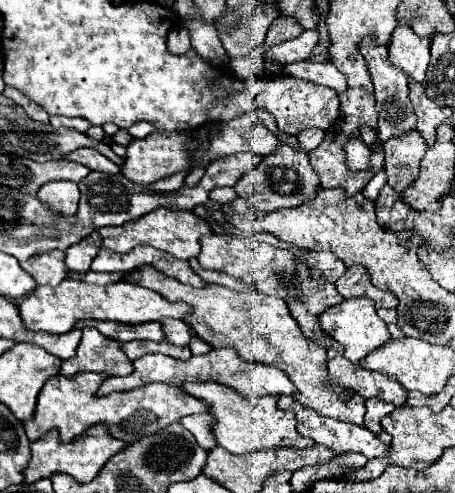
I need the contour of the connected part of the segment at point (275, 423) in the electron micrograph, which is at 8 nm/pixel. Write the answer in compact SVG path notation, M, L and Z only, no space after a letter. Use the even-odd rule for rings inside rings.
M215 381L205 383L185 383L183 389L203 399L211 405L211 415L217 419L213 433L221 447L225 447L231 453L243 455L251 453L255 449L273 449L273 447L311 447L315 441L309 441L309 437L301 437L297 433L297 421L291 411L283 411L277 407L277 395L265 395L257 399L247 399L241 393L233 391L233 387L225 387Z

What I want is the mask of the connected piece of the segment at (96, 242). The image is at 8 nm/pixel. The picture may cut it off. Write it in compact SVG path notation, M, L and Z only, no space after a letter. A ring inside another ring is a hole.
M91 233L89 237L85 237L85 241L79 241L77 245L73 245L71 249L65 251L65 255L67 255L65 263L75 273L87 273L91 269L91 261L95 259L95 255L99 251L101 251L101 235Z

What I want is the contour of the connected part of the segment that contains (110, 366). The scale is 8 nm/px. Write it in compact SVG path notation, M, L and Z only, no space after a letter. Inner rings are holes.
M83 329L77 357L63 361L61 375L73 377L83 371L105 371L109 375L133 373L133 363L121 353L121 343L101 335L97 329Z

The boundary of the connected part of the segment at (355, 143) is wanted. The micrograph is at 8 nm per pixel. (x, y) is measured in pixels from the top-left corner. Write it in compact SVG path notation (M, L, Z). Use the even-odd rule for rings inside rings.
M349 137L349 141L345 143L345 151L347 151L347 157L345 157L345 163L349 167L349 171L353 173L363 173L363 171L369 171L371 165L369 165L369 147L361 141L361 137Z

